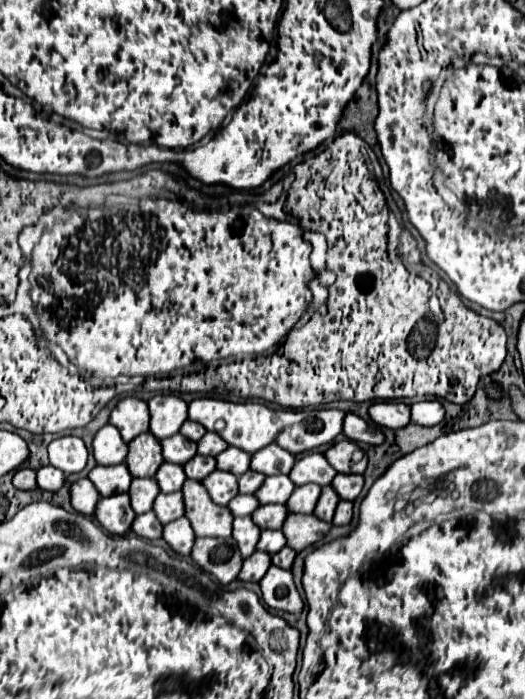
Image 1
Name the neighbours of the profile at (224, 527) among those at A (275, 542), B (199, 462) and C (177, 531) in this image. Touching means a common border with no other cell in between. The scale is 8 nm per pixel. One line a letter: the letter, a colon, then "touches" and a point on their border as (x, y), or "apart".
A: apart
B: touches (194, 479)
C: touches (190, 525)

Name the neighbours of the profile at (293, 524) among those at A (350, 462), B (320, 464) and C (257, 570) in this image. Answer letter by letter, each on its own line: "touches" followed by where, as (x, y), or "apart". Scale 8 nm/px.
A: apart
B: apart
C: apart

